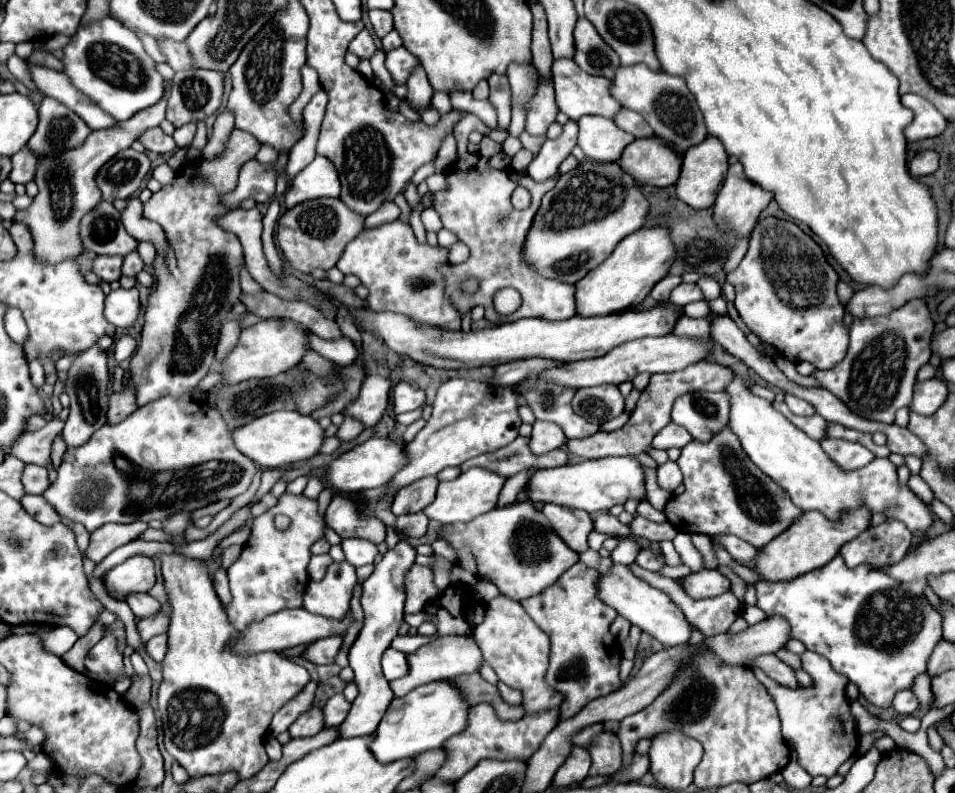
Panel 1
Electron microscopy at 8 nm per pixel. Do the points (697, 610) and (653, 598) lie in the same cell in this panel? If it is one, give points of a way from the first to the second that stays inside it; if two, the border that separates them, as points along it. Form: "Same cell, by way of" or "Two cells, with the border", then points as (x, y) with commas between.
Two cells, with the border (630, 566), (636, 577), (641, 577), (652, 587), (668, 593), (672, 601), (682, 609), (686, 619), (694, 627)

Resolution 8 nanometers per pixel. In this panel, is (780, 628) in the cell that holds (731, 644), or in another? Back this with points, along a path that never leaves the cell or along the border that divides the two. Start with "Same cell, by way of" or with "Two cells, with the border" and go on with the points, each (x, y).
Same cell, by way of (755, 636)

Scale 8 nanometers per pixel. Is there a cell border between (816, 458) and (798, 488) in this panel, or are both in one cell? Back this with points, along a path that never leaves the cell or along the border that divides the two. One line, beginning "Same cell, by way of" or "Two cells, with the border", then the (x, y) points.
Same cell, by way of (803, 473)

